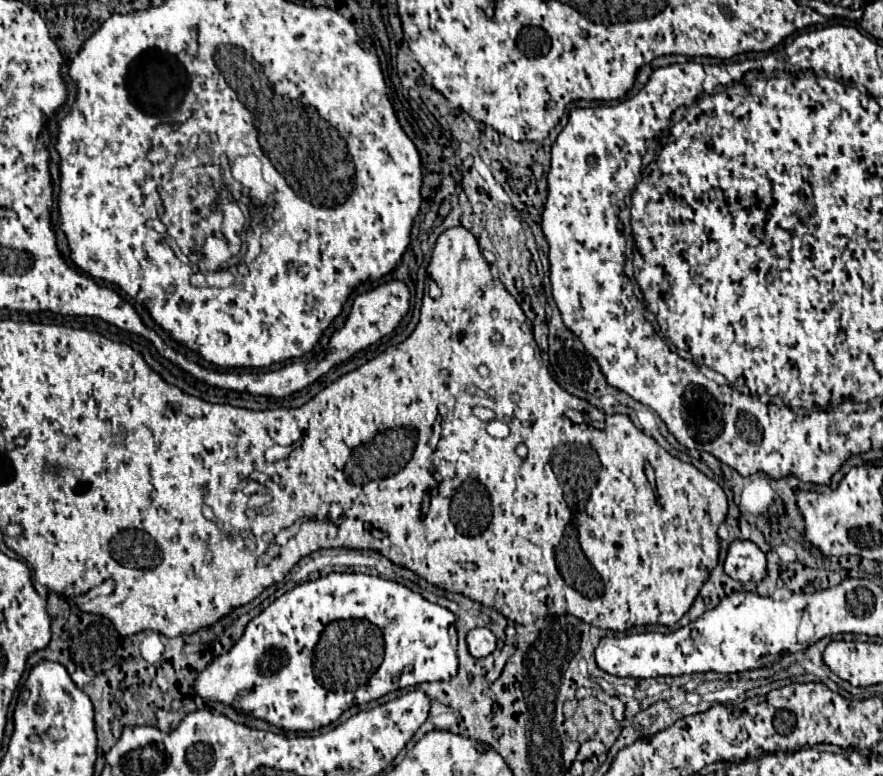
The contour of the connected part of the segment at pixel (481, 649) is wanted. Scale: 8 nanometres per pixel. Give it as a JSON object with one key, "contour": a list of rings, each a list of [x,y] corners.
{"contour":[[[474,628],[468,632],[468,650],[474,658],[484,658],[496,650],[496,636],[488,628]]]}

